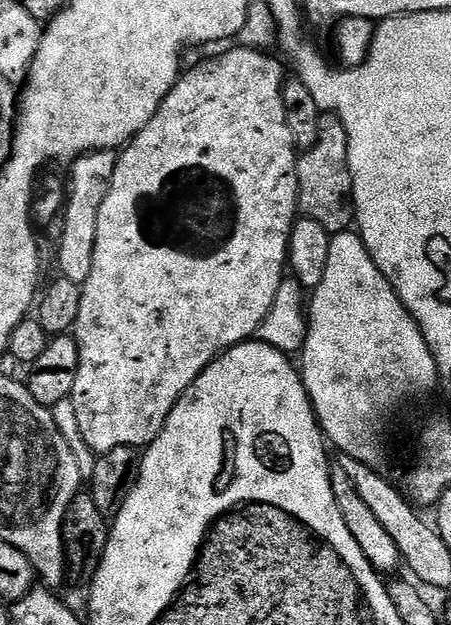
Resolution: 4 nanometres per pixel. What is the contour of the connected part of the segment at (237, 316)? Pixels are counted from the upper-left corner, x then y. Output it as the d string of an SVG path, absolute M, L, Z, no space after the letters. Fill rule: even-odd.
M241 44L236 48L237 50L228 50L225 54L218 55L213 62L204 62L193 70L185 69L181 73L166 100L162 100L158 112L154 112L150 124L146 124L146 128L142 128L142 132L133 136L131 142L119 151L106 200L102 200L102 208L98 208L94 265L91 266L90 276L86 276L82 287L82 305L78 308L78 320L74 327L80 363L71 396L78 412L78 428L86 444L97 455L110 452L110 448L146 448L151 444L162 432L164 422L175 408L176 401L186 393L190 384L194 384L196 377L212 363L212 359L229 350L231 346L249 341L259 331L274 304L279 286L286 279L288 241L292 223L298 217L298 151L286 124L284 102L280 99L286 75L283 68L271 58L271 53L263 49L248 49Z

